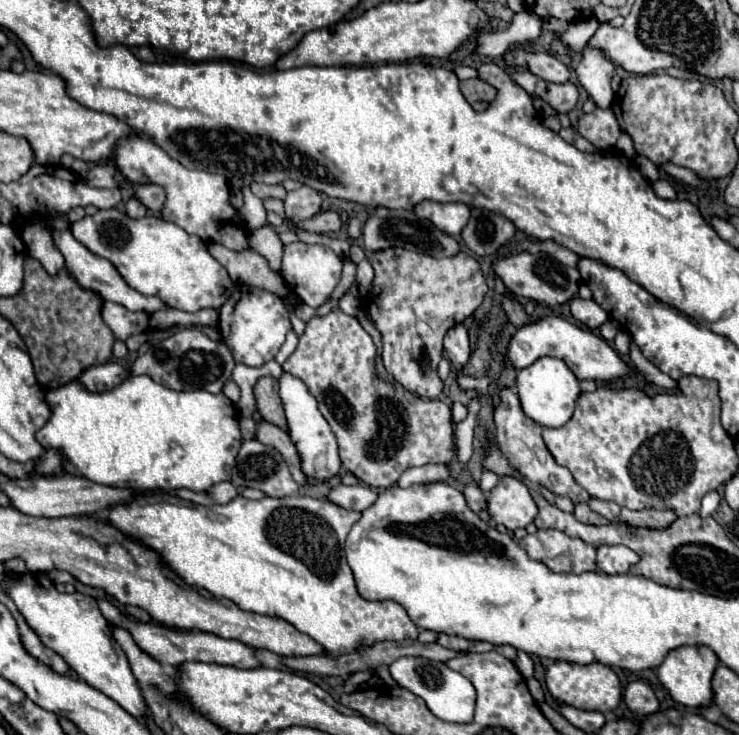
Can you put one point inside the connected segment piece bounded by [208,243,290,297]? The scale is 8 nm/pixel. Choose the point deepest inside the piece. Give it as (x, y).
(248, 267)

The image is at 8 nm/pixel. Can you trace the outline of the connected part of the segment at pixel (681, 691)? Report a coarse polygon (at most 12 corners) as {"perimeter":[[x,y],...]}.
{"perimeter":[[706,645],[672,649],[656,667],[672,699],[712,701],[716,653]]}

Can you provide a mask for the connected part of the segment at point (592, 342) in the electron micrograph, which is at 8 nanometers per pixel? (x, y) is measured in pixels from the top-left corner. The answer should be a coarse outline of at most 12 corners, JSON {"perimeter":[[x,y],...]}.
{"perimeter":[[560,317],[524,325],[508,343],[516,369],[546,355],[578,381],[638,373],[602,337]]}

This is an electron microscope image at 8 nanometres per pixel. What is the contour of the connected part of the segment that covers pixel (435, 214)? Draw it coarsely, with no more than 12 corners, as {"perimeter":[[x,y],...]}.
{"perimeter":[[422,201],[414,207],[446,235],[458,237],[470,219],[464,203]]}

